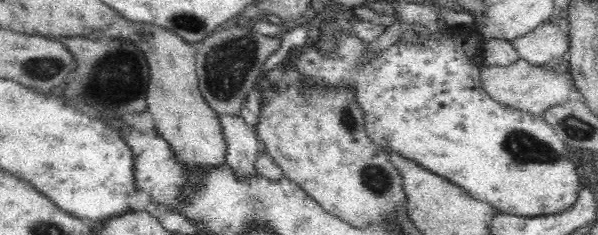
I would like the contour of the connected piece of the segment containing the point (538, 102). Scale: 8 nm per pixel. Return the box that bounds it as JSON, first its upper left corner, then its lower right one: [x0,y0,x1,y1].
[479,58,578,117]

